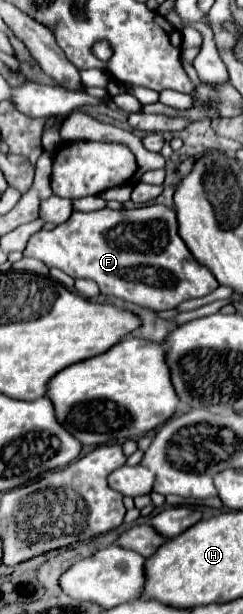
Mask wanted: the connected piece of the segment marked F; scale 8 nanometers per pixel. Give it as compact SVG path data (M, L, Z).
M163 204L133 210L73 212L63 226L33 234L23 256L37 258L49 268L59 268L75 280L93 280L101 294L117 296L153 312L177 308L183 300L207 296L219 286L209 270L195 262L177 234L175 210Z

